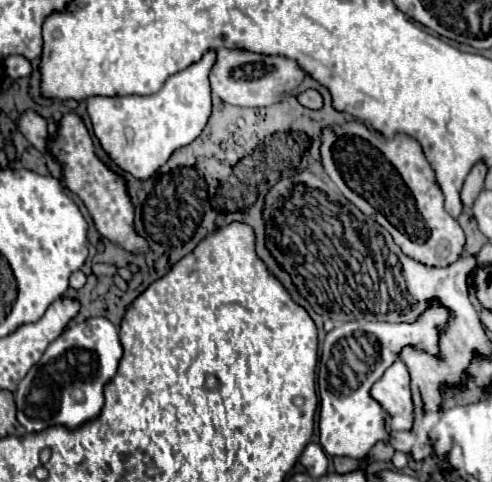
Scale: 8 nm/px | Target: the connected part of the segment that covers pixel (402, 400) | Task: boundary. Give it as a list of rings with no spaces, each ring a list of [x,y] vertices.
[[[397,361],[385,375],[373,385],[371,395],[389,411],[391,431],[411,431],[413,429],[413,399],[411,399],[411,379],[403,361]]]

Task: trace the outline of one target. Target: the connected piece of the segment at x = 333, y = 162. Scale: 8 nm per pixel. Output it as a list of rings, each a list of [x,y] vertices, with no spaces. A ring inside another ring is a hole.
[[[361,121],[333,125],[323,131],[321,139],[325,173],[357,209],[391,233],[407,257],[427,267],[447,267],[461,257],[465,233],[443,209],[435,171],[415,139],[403,133],[387,139]]]

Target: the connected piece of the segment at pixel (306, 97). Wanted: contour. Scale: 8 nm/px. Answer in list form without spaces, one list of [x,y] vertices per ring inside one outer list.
[[[307,89],[307,91],[299,93],[299,95],[297,95],[297,101],[299,101],[301,105],[305,105],[305,107],[311,107],[311,109],[319,109],[319,107],[323,105],[321,95],[319,95],[317,91],[313,91],[313,89]]]

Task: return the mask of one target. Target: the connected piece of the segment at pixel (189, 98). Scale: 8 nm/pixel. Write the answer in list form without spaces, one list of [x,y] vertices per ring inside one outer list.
[[[207,51],[201,61],[171,75],[159,93],[149,97],[89,97],[87,113],[93,133],[115,165],[135,179],[149,179],[173,151],[195,141],[211,115],[209,71],[215,63],[215,53]]]

